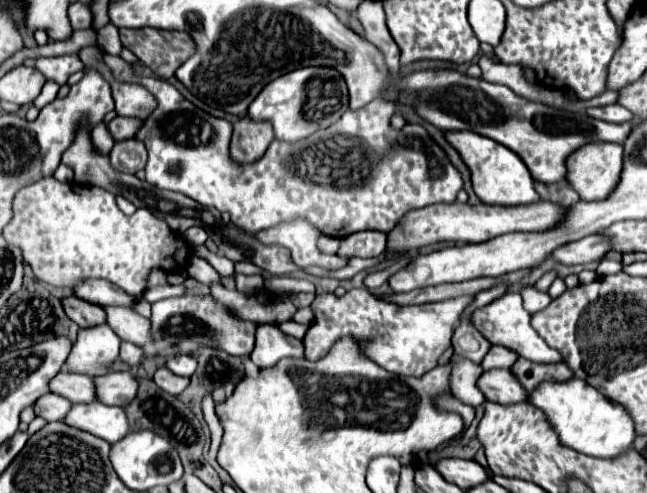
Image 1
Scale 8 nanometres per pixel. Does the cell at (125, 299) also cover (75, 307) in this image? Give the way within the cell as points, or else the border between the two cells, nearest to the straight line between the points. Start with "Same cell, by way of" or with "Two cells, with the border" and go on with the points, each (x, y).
Two cells, with the border (72, 292), (75, 293), (79, 298), (82, 298), (84, 301), (91, 302), (91, 304), (96, 304), (97, 306), (103, 307)

